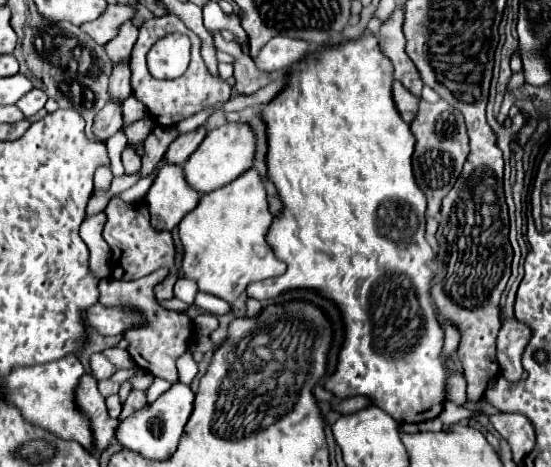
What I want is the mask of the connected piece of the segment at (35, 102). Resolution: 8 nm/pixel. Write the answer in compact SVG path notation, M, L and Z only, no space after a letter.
M32 89L30 93L26 93L26 97L20 97L20 99L16 101L16 107L18 107L26 117L30 117L30 115L38 113L38 111L44 107L46 99L48 99L48 97L46 97L44 91Z

